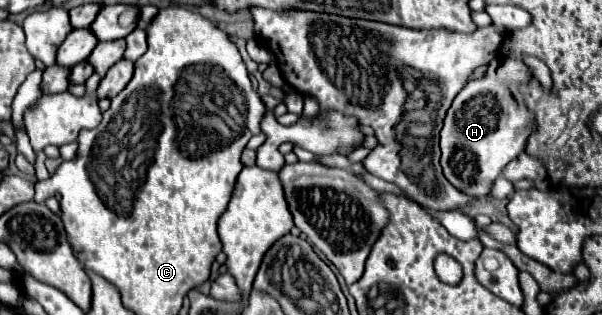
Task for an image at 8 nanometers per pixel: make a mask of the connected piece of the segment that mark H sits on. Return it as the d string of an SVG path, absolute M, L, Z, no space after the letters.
M495 59L489 63L487 77L467 83L447 111L445 125L441 129L441 167L449 183L471 197L487 195L501 169L525 147L533 129L533 115L517 105L503 85L513 81L523 83L527 77L529 67L521 65L521 61Z

